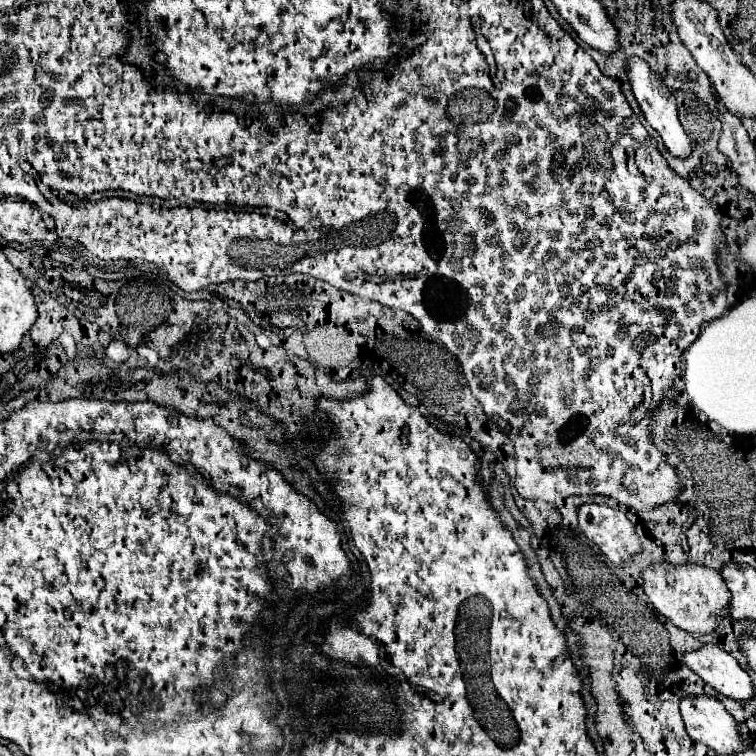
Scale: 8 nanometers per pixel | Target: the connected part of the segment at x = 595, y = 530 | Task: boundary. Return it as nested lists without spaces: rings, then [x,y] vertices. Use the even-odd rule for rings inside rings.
[[[586,503],[578,511],[578,523],[582,533],[616,565],[620,565],[624,559],[632,559],[632,555],[640,551],[640,541],[634,527],[620,511],[606,505]]]

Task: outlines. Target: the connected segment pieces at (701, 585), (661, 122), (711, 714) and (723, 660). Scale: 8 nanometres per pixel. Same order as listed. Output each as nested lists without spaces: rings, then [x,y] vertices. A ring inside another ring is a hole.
[[[658,561],[642,571],[642,581],[644,593],[650,599],[650,603],[676,627],[690,631],[694,637],[714,631],[718,627],[718,621],[724,615],[728,615],[730,591],[722,575],[708,565],[698,563],[674,565],[670,561]]]
[[[628,57],[628,83],[632,87],[632,93],[646,117],[646,121],[658,131],[658,135],[662,137],[666,149],[676,155],[676,157],[688,157],[692,147],[690,147],[690,139],[688,135],[684,133],[680,121],[678,121],[678,113],[676,113],[676,101],[674,101],[674,95],[668,91],[668,87],[664,85],[664,81],[660,79],[658,73],[654,73],[646,61],[642,61],[640,57]]]
[[[684,695],[680,699],[680,713],[686,725],[686,733],[720,755],[746,749],[740,741],[740,733],[734,717],[712,695]]]
[[[702,645],[700,649],[684,651],[680,661],[726,697],[744,701],[754,693],[748,673],[718,645]]]

